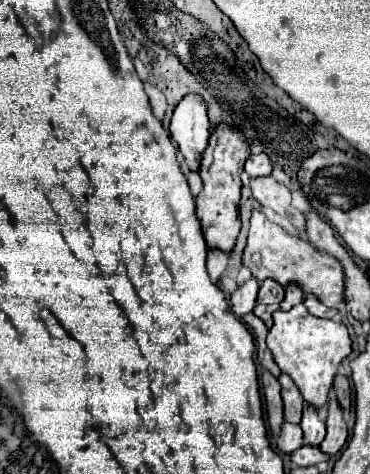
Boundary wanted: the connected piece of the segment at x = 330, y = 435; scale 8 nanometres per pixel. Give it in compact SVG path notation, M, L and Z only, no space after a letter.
M329 401L329 417L327 417L327 435L319 445L327 455L335 455L347 441L347 423L343 421L343 413L337 401Z

